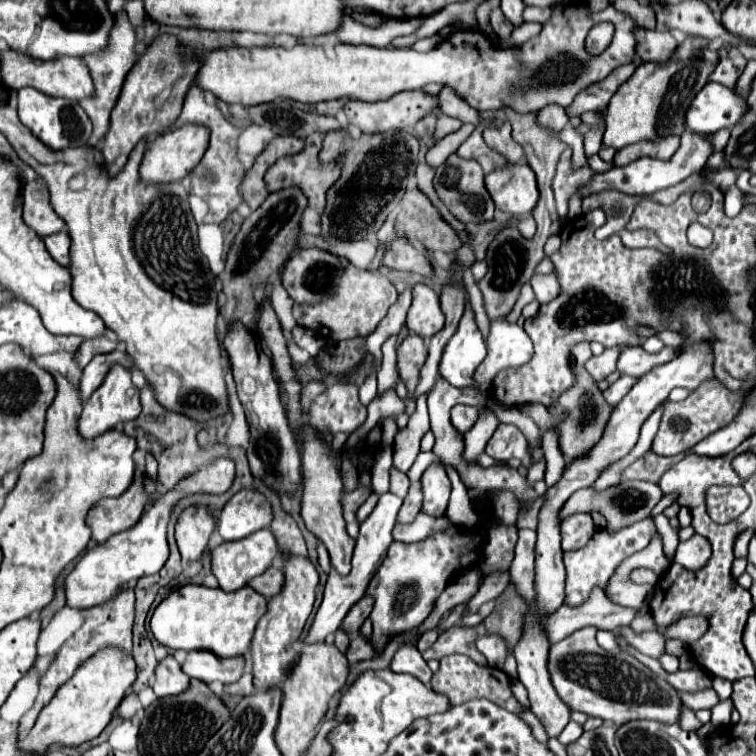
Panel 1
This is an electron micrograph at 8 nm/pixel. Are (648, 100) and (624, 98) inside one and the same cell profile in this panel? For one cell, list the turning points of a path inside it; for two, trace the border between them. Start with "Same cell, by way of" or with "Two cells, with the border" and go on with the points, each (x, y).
Same cell, by way of (634, 109)

